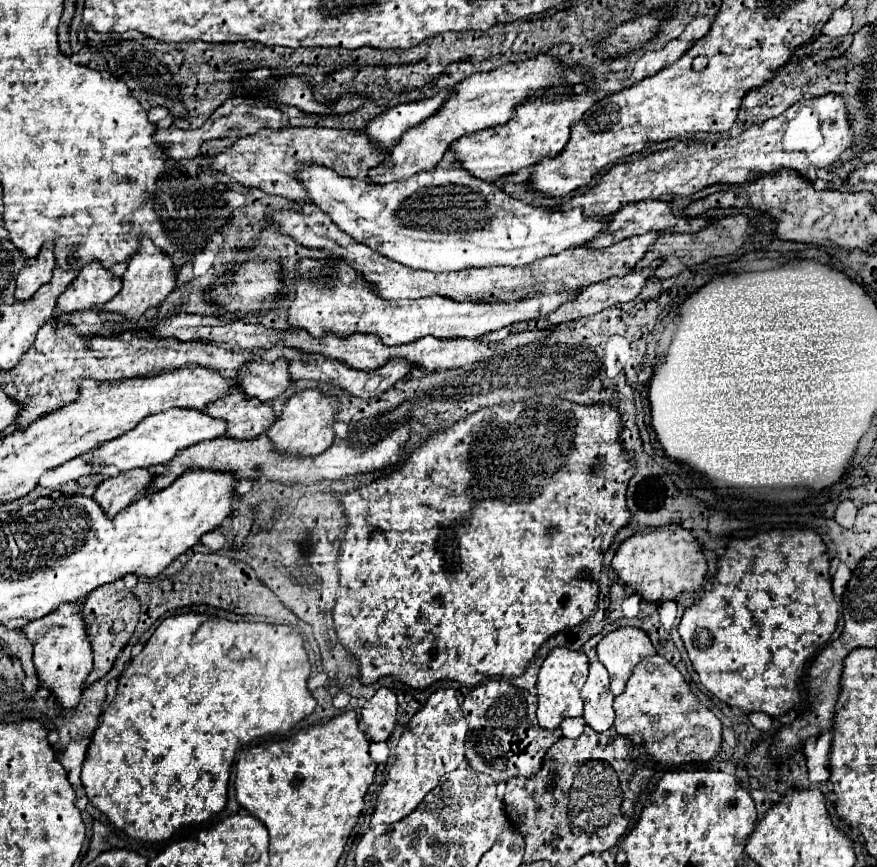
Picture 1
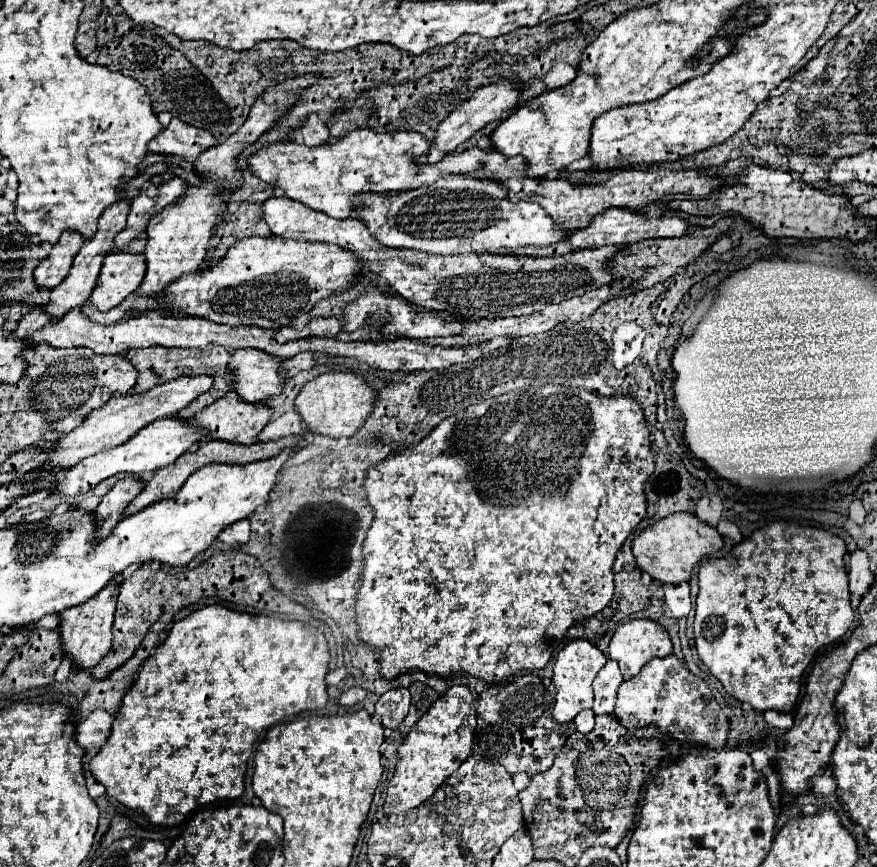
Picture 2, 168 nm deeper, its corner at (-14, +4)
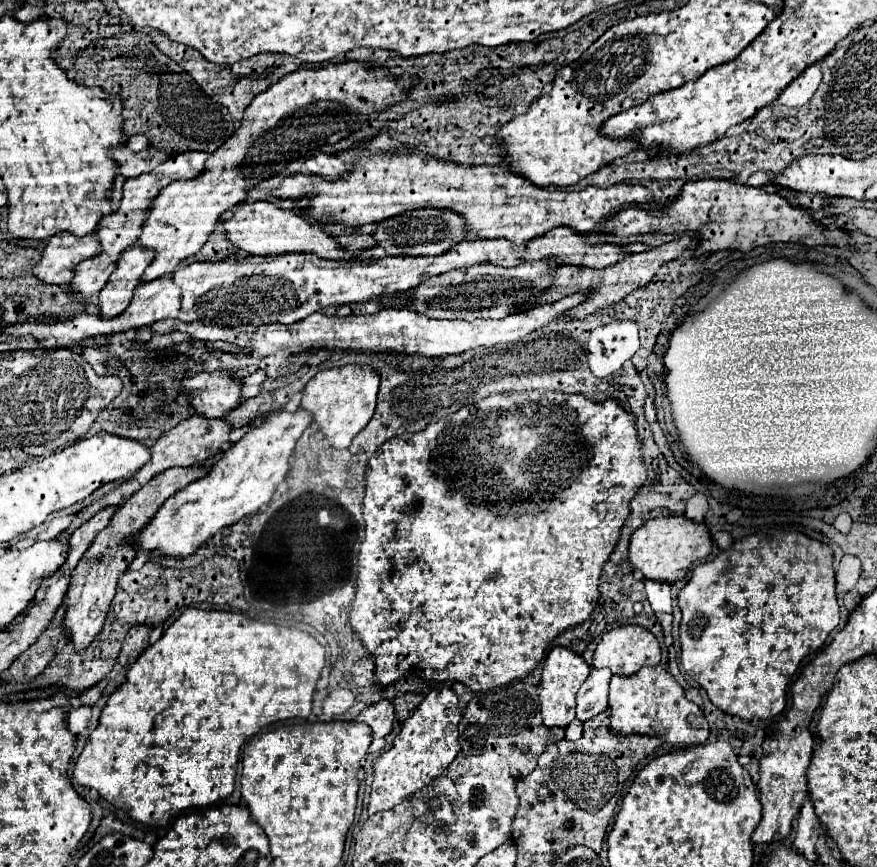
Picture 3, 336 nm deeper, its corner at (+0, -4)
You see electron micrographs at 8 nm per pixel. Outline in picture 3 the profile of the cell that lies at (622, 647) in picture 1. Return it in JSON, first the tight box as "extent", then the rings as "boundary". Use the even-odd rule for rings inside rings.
{"extent":[594,624,660,676],"boundary":[[[634,624],[606,632],[594,652],[594,668],[610,668],[618,676],[630,676],[644,666],[658,664],[660,644],[656,636]]]}

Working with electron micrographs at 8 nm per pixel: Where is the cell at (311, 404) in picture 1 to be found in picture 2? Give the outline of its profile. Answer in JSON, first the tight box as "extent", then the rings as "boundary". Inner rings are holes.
{"extent":[294,372,376,438],"boundary":[[[326,372],[310,380],[298,398],[294,400],[296,412],[308,424],[308,430],[328,438],[354,436],[356,430],[364,424],[366,416],[372,412],[376,390],[370,388],[358,374],[352,372]]]}

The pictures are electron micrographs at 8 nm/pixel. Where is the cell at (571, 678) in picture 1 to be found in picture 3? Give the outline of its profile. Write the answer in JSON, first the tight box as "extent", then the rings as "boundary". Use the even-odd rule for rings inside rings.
{"extent":[540,646,590,728],"boundary":[[[556,646],[548,652],[544,660],[544,672],[540,680],[540,706],[542,706],[542,718],[544,726],[548,728],[566,728],[576,718],[576,692],[582,686],[582,682],[588,678],[590,668],[582,656],[572,652],[570,648]]]}

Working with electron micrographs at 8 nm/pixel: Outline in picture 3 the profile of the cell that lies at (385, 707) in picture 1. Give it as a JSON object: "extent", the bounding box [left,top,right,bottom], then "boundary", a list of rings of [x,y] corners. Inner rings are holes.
{"extent":[358,700,394,738],"boundary":[[[380,700],[376,704],[370,704],[368,708],[364,708],[358,718],[358,722],[364,722],[372,728],[374,738],[382,738],[392,730],[394,724],[394,706],[388,700]]]}

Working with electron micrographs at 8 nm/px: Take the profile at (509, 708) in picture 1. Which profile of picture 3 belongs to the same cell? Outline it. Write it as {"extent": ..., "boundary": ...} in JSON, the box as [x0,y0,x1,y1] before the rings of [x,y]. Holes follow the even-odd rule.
{"extent":[458,682,564,778],"boundary":[[[512,682],[494,692],[478,692],[470,700],[462,720],[458,724],[458,740],[464,754],[478,754],[482,750],[494,750],[510,764],[510,774],[516,778],[528,776],[544,752],[546,744],[564,738],[564,730],[544,728],[540,716],[538,688],[528,682]]]}

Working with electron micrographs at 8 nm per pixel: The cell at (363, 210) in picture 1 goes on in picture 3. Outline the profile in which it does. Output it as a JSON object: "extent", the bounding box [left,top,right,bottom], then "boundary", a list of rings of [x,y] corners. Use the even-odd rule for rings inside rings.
{"extent":[374,208,476,256],"boundary":[[[422,208],[380,222],[374,238],[390,256],[438,256],[450,250],[454,244],[462,240],[474,240],[476,236],[464,230],[464,220],[460,220],[456,212]]]}

